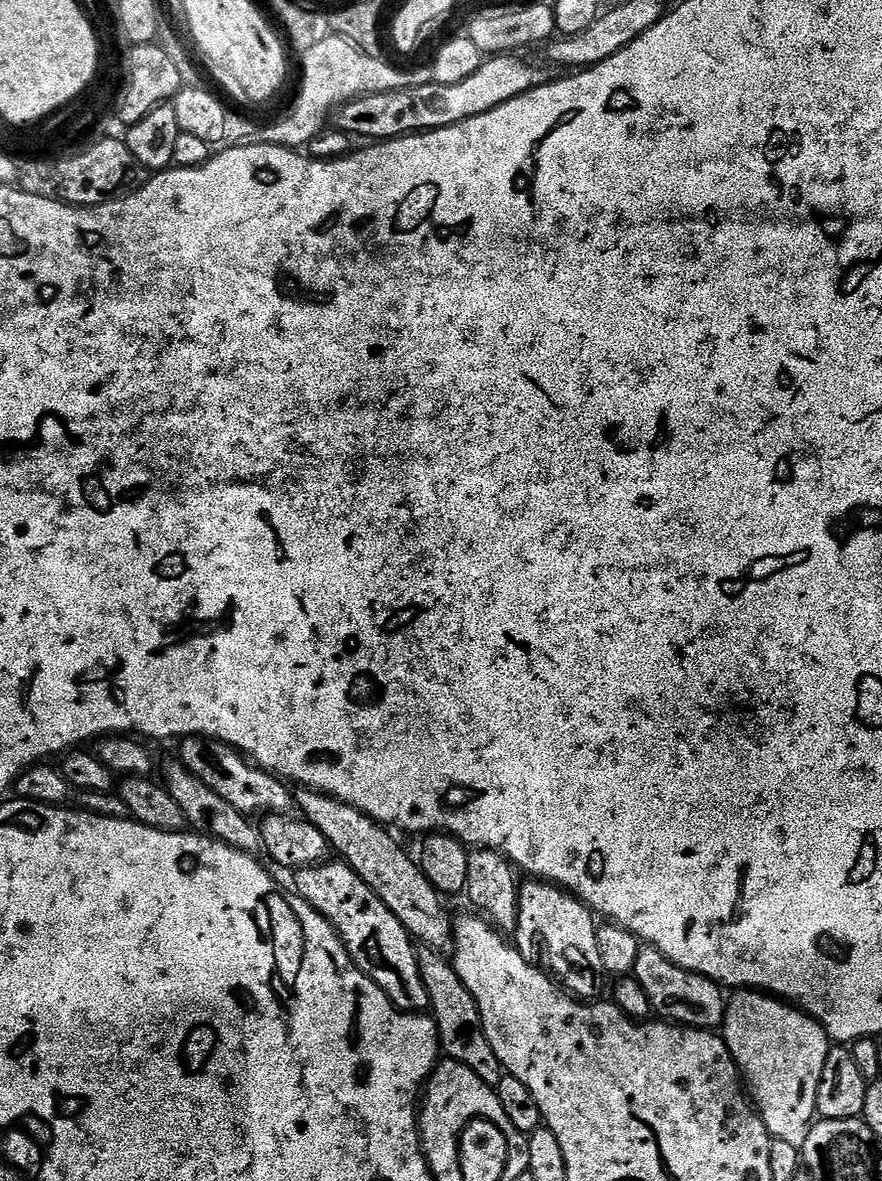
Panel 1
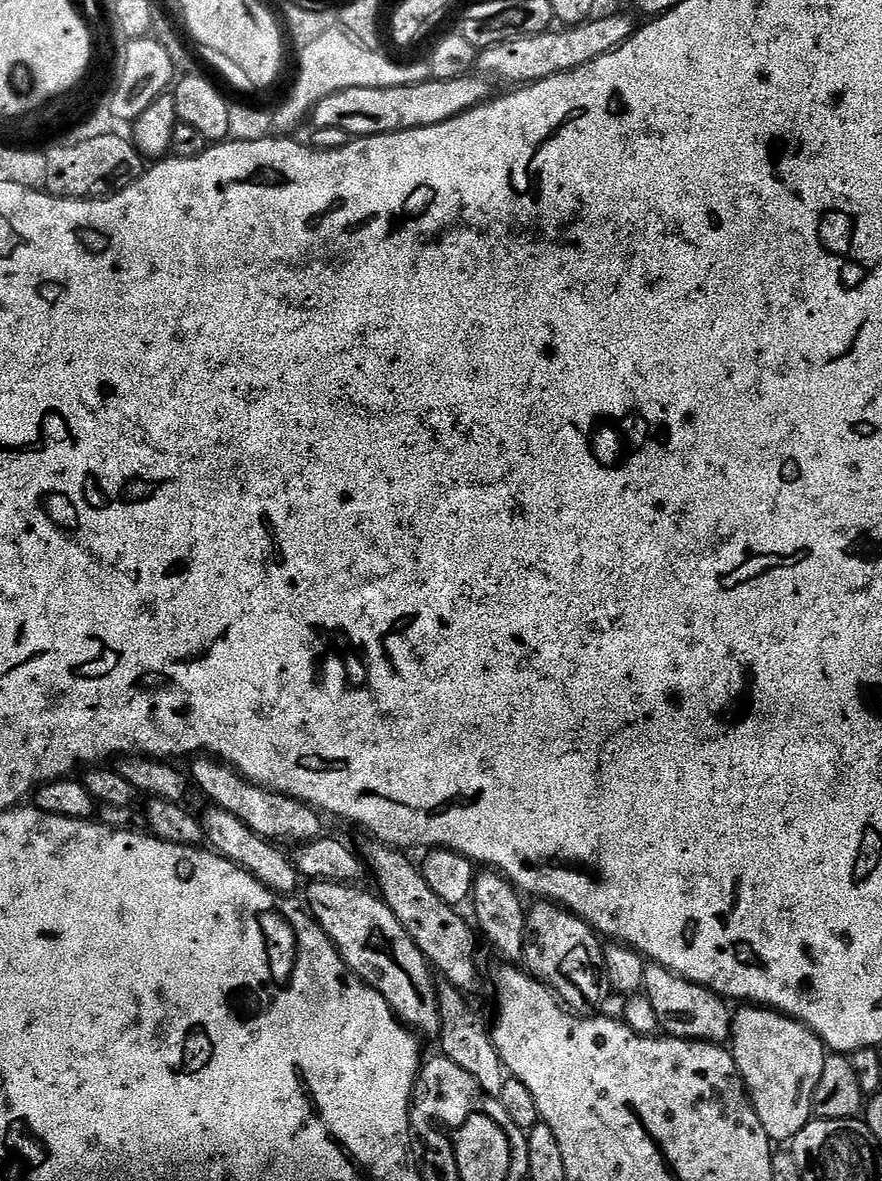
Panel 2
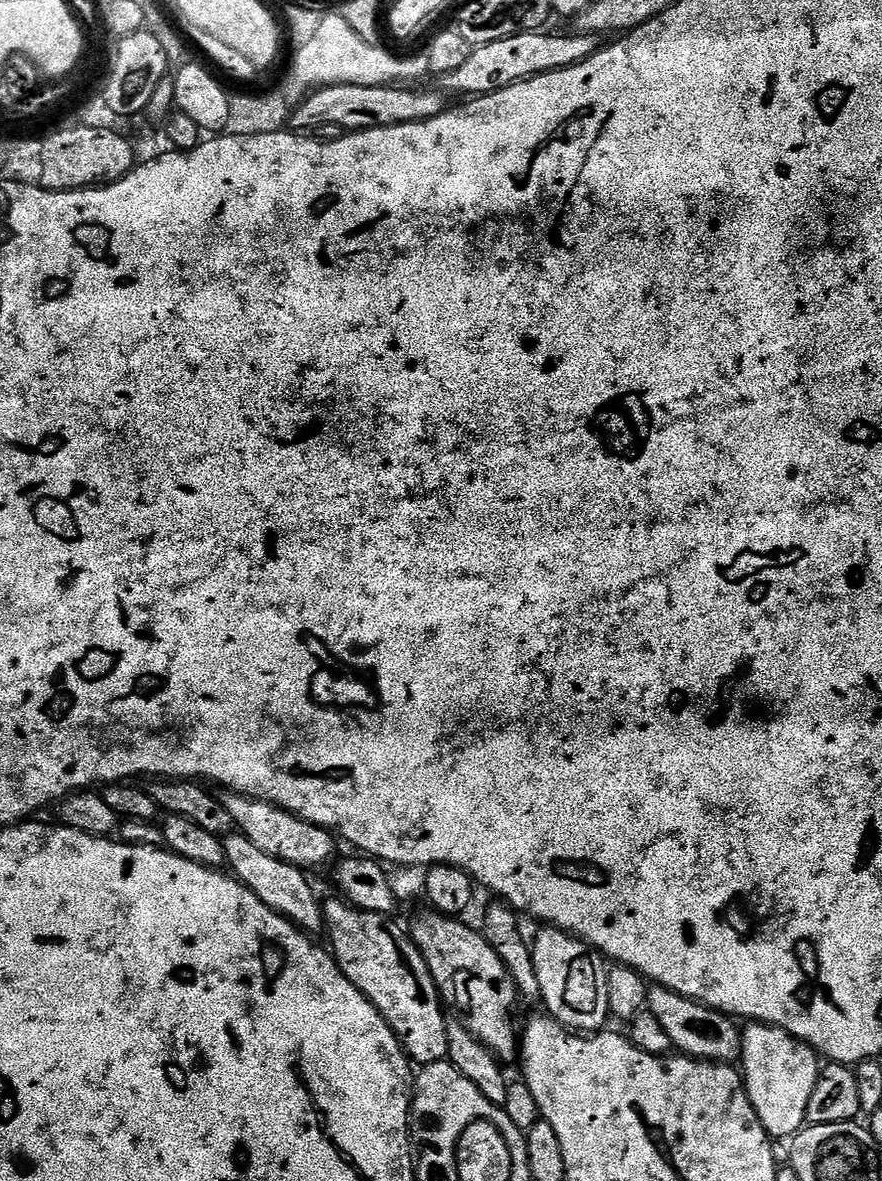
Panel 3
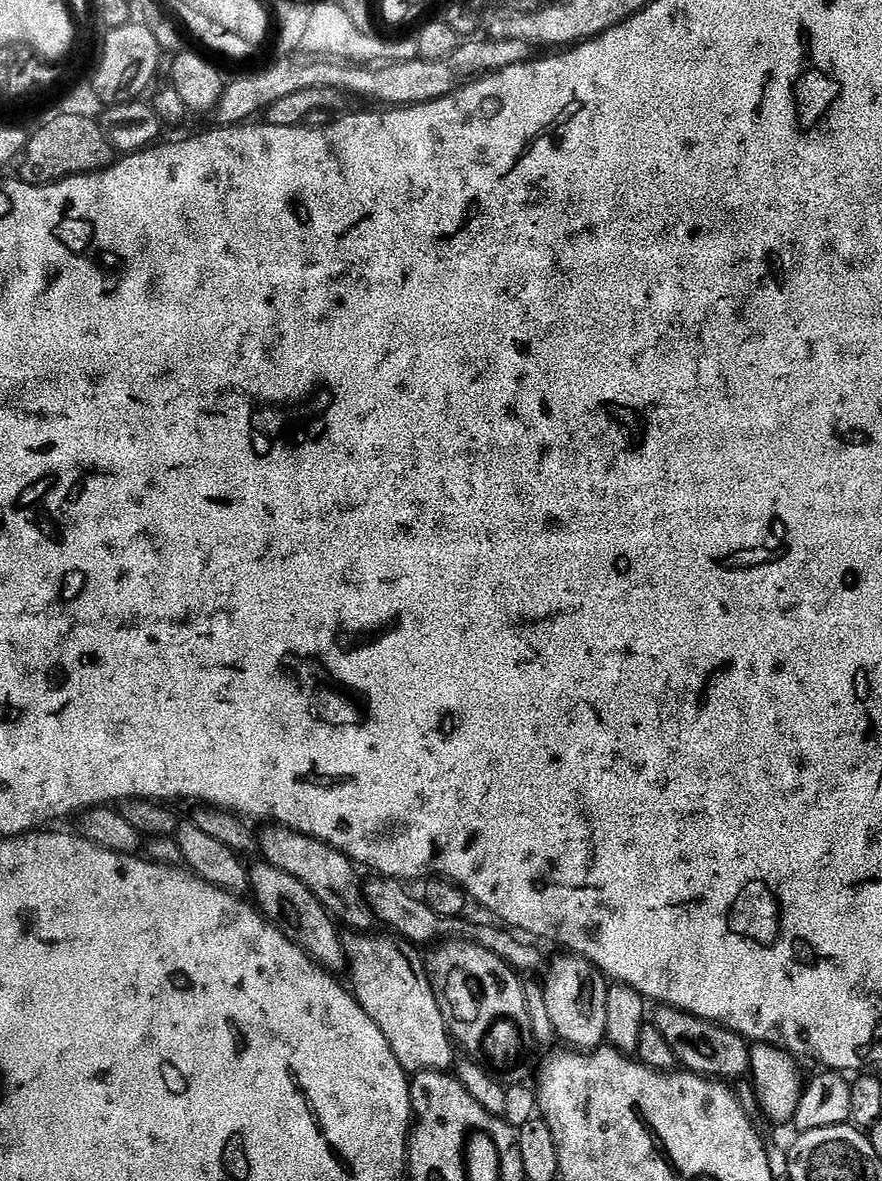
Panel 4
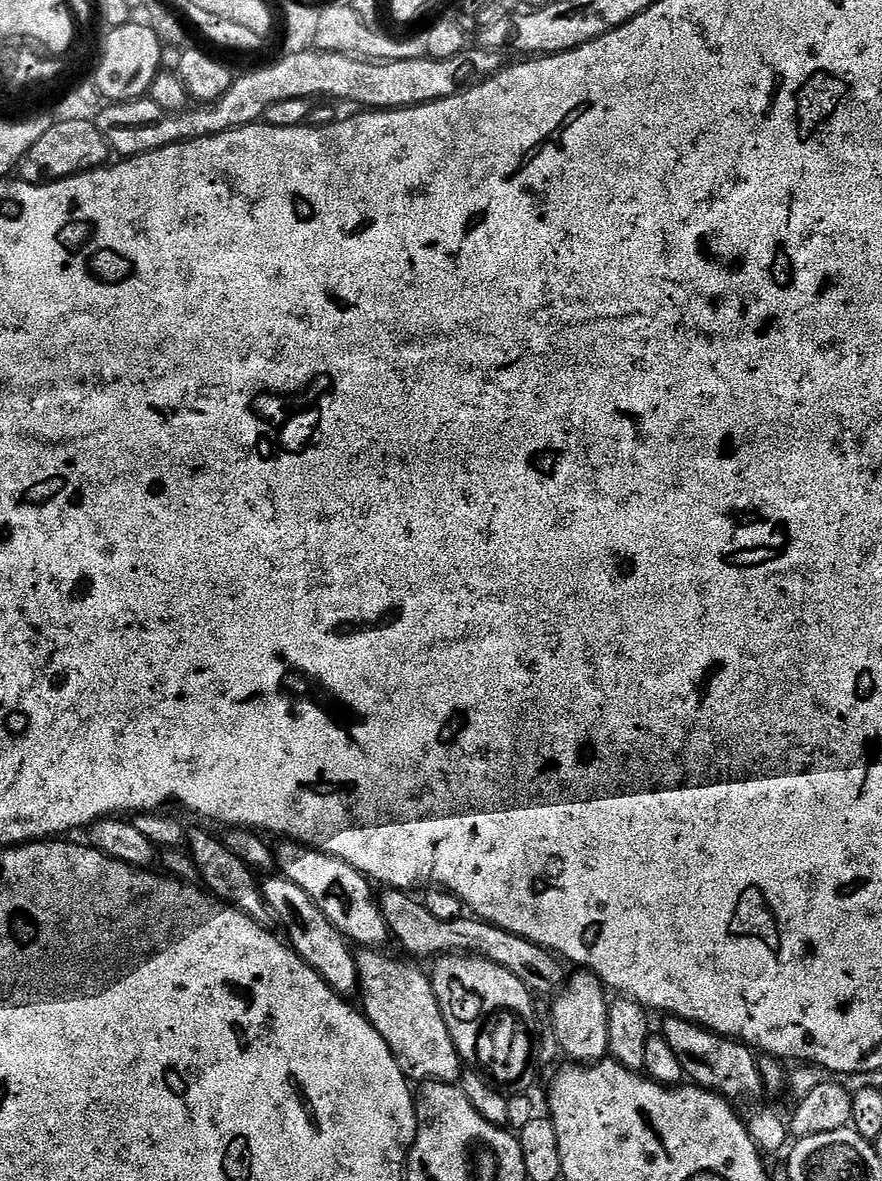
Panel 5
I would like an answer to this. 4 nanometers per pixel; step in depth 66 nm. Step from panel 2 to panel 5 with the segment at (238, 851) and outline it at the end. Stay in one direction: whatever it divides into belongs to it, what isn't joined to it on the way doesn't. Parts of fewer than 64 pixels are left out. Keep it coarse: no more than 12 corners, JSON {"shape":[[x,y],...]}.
{"shape":[[265,875],[287,943],[345,998],[360,982],[353,945],[290,878]]}

